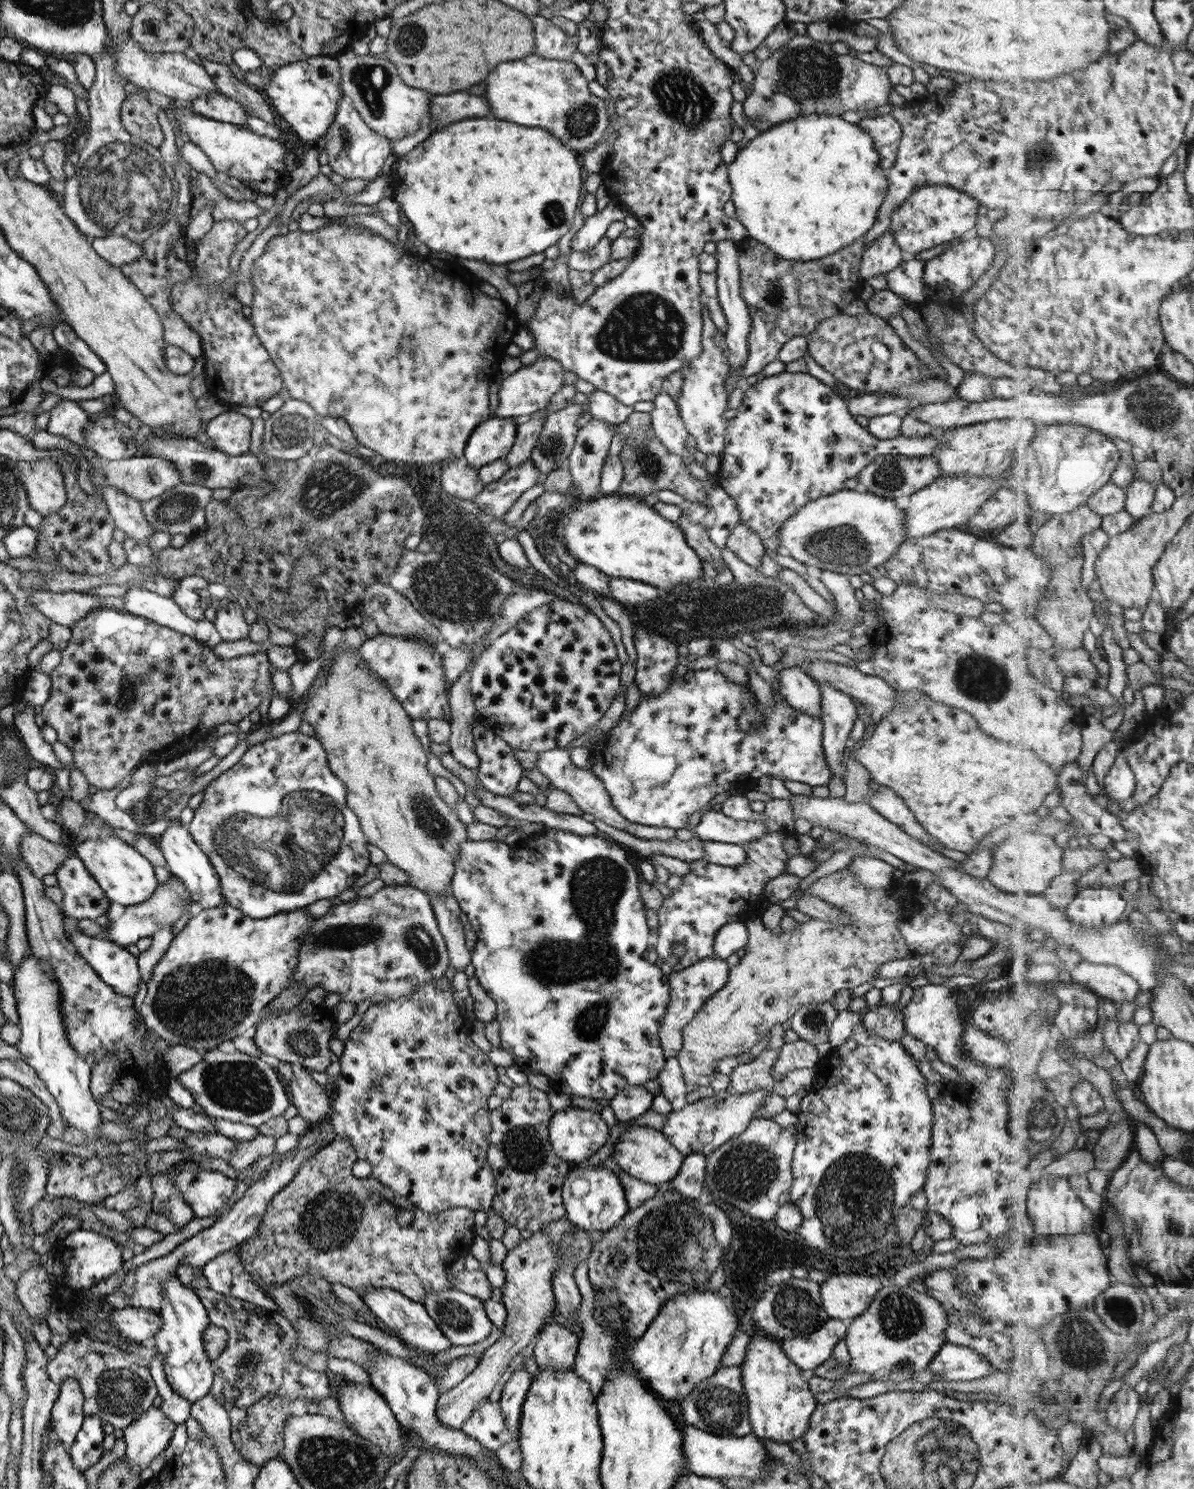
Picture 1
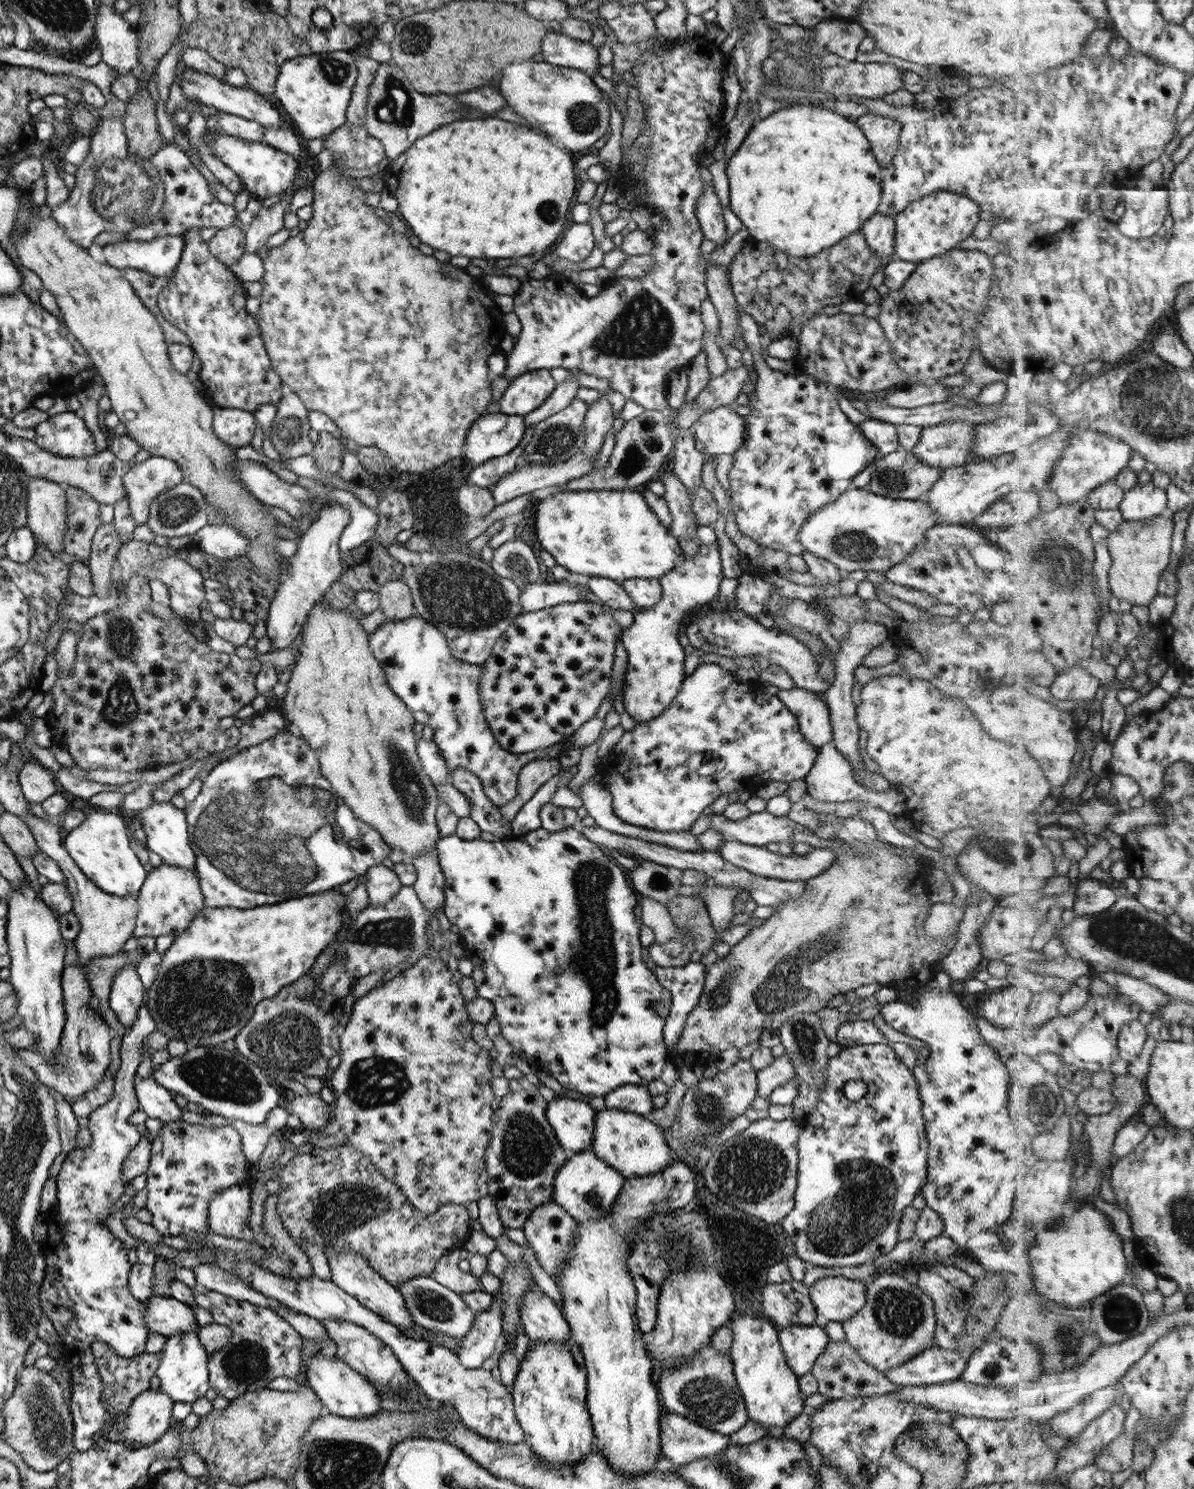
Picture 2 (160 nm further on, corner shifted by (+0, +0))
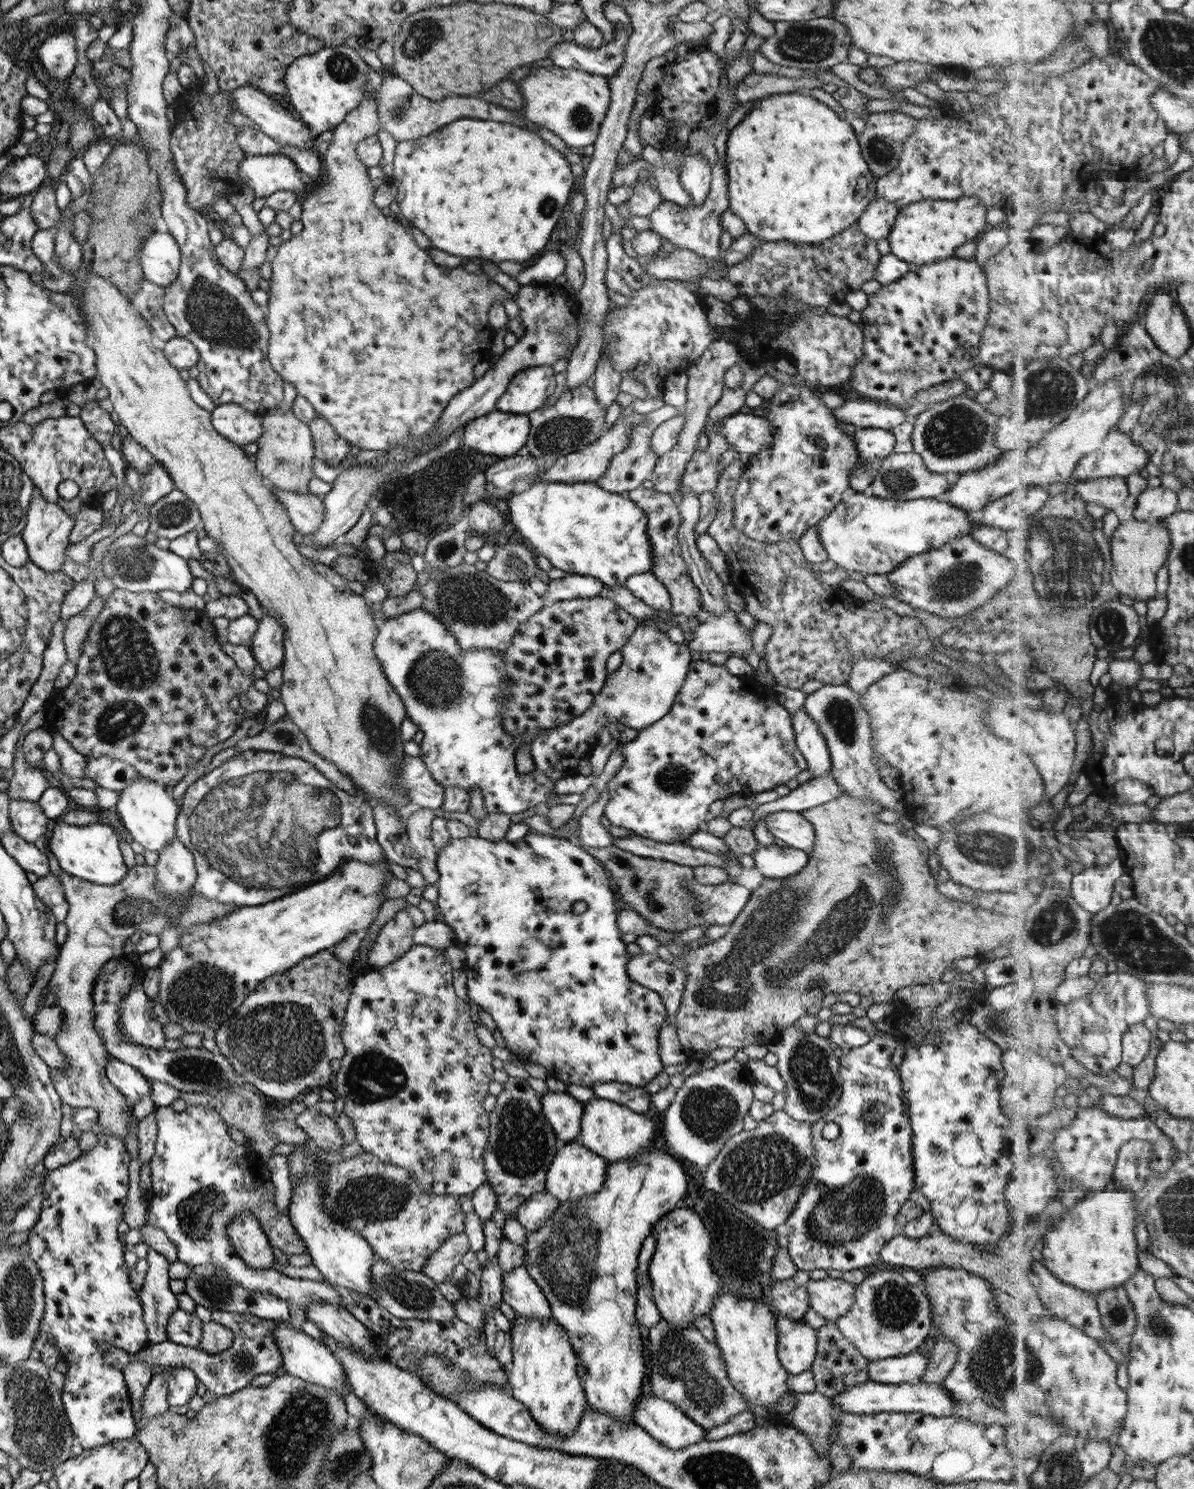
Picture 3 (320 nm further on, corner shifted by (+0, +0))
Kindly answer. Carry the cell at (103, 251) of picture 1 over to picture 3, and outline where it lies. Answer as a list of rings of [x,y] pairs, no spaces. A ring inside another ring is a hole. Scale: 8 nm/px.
[[[168,232],[151,233],[139,247],[137,260],[144,278],[157,286],[169,286],[177,278],[180,253]]]

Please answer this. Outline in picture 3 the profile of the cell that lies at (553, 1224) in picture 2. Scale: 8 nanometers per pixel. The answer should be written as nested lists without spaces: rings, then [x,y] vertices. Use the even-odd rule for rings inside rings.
[[[547,1191],[533,1193],[517,1208],[516,1222],[527,1232],[539,1230],[557,1210],[558,1200]]]

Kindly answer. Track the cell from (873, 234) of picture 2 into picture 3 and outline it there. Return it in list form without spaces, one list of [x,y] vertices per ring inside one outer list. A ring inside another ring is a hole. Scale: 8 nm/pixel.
[[[875,196],[859,215],[857,221],[860,231],[875,242],[887,238],[898,209],[893,203],[883,202]]]

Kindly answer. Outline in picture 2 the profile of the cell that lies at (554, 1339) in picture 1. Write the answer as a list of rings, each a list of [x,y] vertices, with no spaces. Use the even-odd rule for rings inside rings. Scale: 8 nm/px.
[[[537,1285],[529,1287],[518,1303],[520,1324],[531,1342],[565,1343],[570,1338],[567,1321],[558,1306]]]

